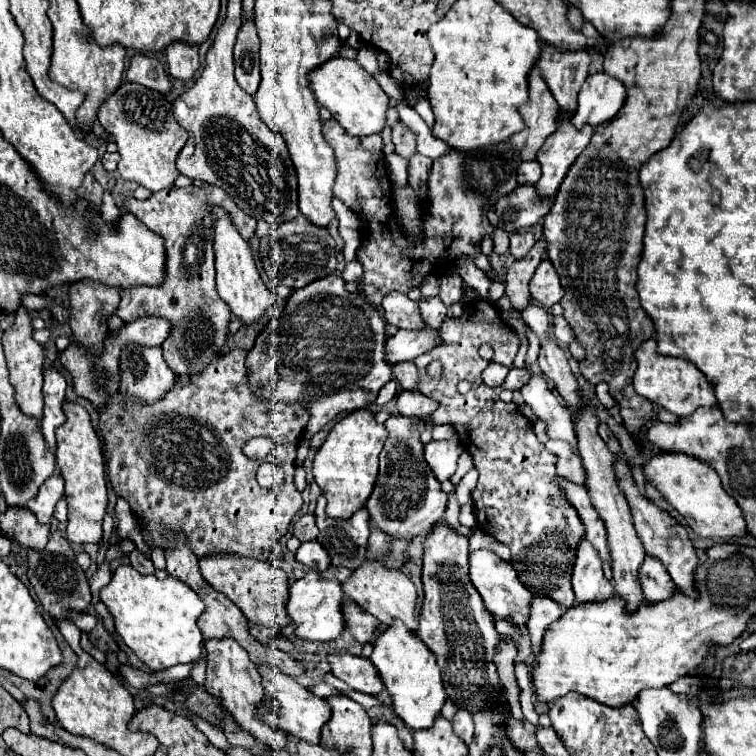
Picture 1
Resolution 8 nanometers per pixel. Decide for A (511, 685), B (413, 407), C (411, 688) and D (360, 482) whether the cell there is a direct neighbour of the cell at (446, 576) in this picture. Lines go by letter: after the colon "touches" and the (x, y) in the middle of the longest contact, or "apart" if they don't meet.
A: touches (497, 668)
B: apart
C: touches (435, 661)
D: apart

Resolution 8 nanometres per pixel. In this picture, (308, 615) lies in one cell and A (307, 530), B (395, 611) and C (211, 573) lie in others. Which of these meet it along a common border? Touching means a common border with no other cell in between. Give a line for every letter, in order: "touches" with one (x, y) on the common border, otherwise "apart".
A: apart
B: touches (342, 591)
C: touches (286, 601)

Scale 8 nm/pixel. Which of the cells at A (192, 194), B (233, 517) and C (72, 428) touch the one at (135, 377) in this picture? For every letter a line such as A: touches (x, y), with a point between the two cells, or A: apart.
A: touches (166, 362)
B: touches (151, 402)
C: apart

